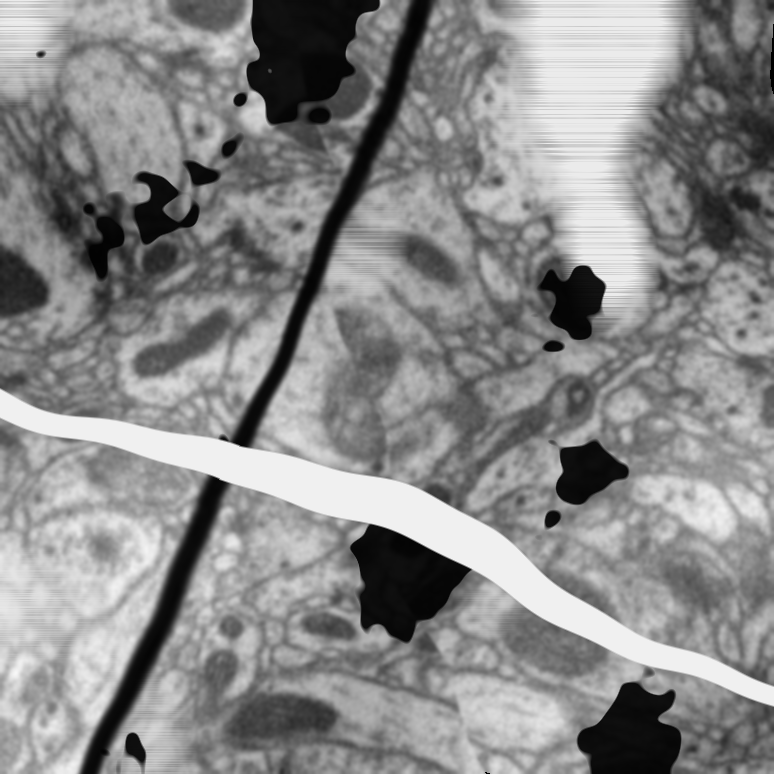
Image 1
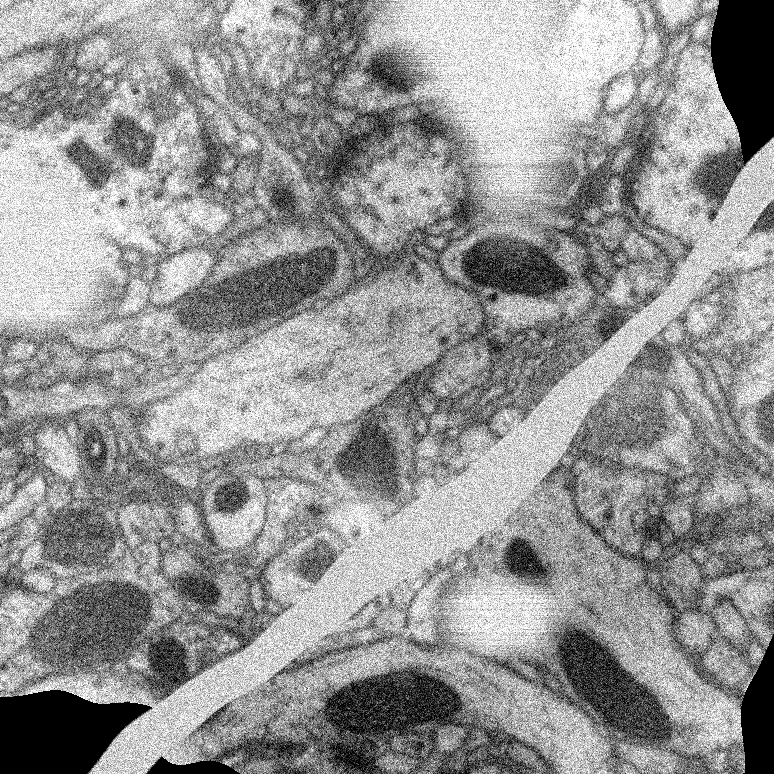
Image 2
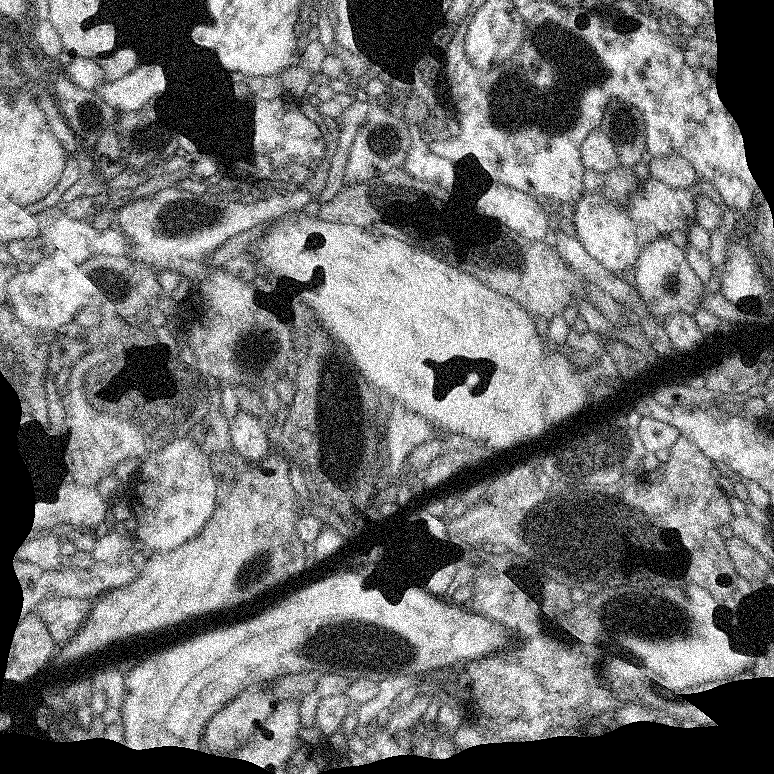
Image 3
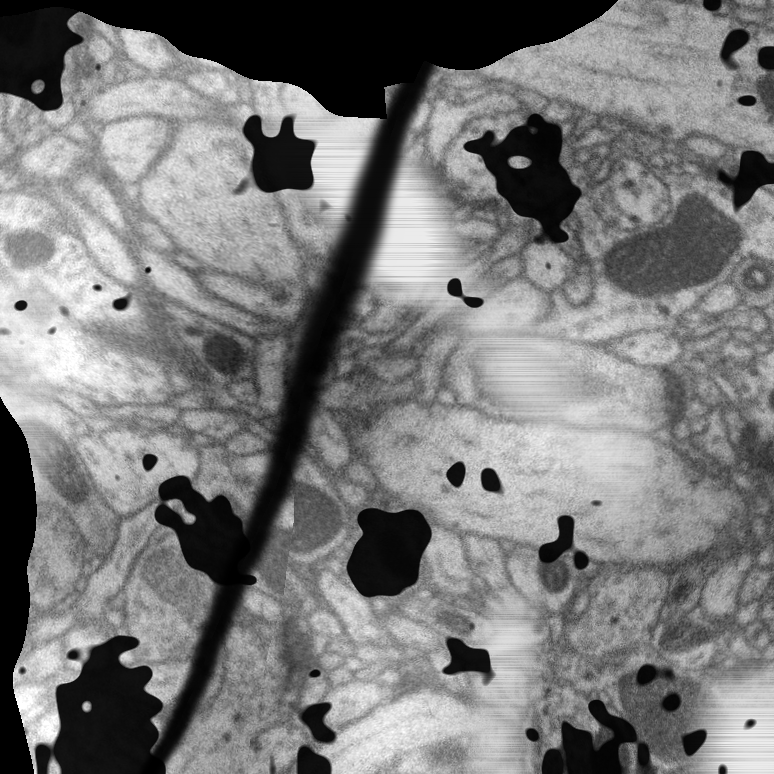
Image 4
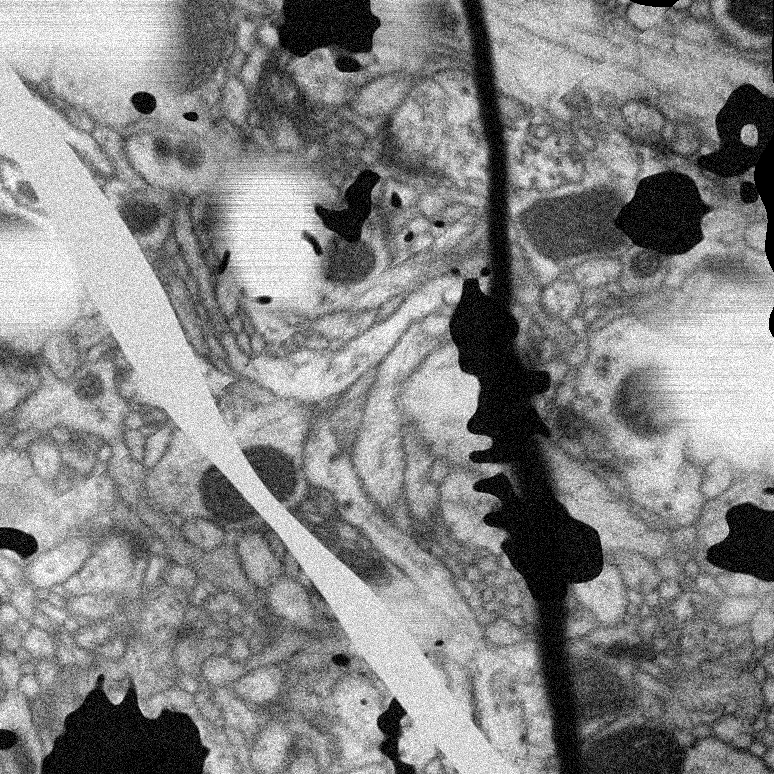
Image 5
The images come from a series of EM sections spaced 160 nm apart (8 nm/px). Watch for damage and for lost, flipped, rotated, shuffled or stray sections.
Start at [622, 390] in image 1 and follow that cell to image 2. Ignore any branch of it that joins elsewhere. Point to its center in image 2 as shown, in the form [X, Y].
[56, 450]

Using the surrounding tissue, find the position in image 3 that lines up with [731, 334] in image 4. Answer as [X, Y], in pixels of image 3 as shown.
[594, 204]

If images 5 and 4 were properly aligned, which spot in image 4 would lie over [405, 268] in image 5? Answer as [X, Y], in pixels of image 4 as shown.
[417, 324]

